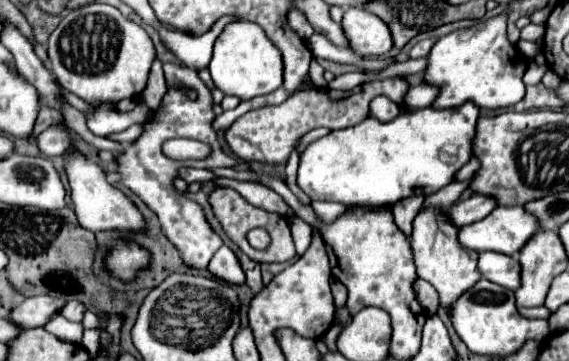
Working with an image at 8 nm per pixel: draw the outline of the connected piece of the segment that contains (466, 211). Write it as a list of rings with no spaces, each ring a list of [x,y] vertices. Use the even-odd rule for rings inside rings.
[[[474,194],[472,198],[468,198],[468,200],[464,200],[464,202],[452,204],[444,214],[446,214],[446,218],[450,218],[450,222],[452,222],[454,226],[462,228],[462,226],[466,226],[466,224],[472,224],[472,222],[488,216],[494,208],[496,208],[494,198]]]

